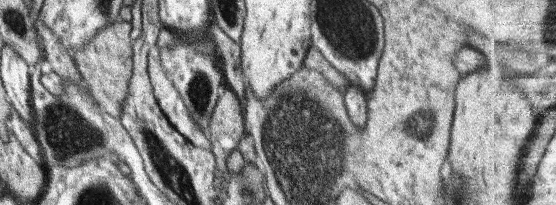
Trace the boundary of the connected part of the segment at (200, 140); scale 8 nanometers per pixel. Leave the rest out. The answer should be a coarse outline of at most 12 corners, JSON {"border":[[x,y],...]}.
{"border":[[147,52],[157,105],[178,133],[196,147],[211,141],[189,114],[160,59]]}

